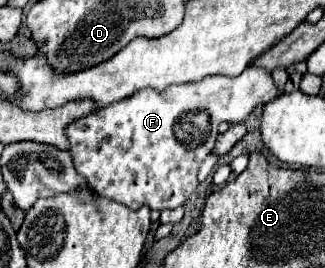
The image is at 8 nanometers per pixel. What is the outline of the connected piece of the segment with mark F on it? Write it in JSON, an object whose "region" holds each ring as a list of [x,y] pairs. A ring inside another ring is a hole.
{"region":[[[247,67],[237,77],[205,77],[195,83],[171,85],[161,93],[145,89],[141,93],[135,93],[129,101],[97,109],[89,117],[73,121],[65,131],[71,141],[69,151],[73,153],[75,169],[87,179],[89,187],[95,193],[123,203],[129,209],[141,209],[143,205],[157,211],[175,209],[183,205],[195,191],[199,165],[215,145],[219,123],[243,123],[255,107],[273,101],[277,95],[279,89],[271,73],[257,67]]]}

